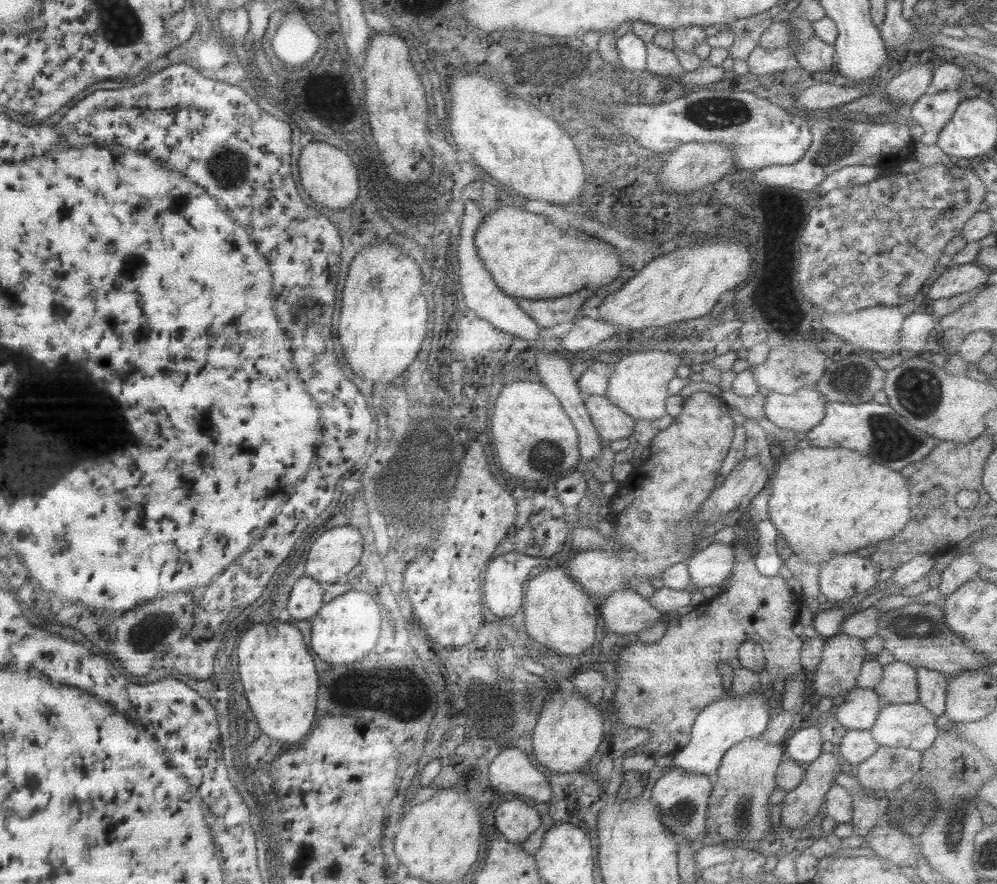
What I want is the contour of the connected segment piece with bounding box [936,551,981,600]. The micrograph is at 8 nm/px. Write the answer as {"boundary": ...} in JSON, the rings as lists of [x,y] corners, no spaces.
{"boundary":[[[964,551],[959,552],[959,557],[953,557],[949,565],[939,572],[939,584],[936,588],[938,588],[940,600],[944,600],[965,581],[974,578],[980,568],[981,566],[972,559],[970,554]]]}

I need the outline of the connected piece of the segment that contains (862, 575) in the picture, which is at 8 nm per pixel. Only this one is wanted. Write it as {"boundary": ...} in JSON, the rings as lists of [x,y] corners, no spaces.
{"boundary":[[[847,552],[845,554],[834,554],[829,560],[822,562],[818,567],[818,591],[820,599],[829,600],[834,605],[839,600],[851,598],[857,592],[875,594],[878,587],[876,582],[879,568],[867,557],[861,557],[857,553]]]}

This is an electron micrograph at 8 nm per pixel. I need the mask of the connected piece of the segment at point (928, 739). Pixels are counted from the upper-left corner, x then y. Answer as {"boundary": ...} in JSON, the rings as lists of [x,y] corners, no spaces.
{"boundary":[[[917,702],[883,704],[868,731],[878,746],[910,748],[921,753],[931,746],[938,732],[934,720]]]}

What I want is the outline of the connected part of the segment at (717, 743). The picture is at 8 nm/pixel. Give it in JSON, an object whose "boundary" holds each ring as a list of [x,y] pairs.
{"boundary":[[[766,694],[723,696],[701,709],[690,728],[687,744],[673,753],[671,764],[681,772],[712,777],[723,753],[735,743],[760,736],[769,722]]]}

